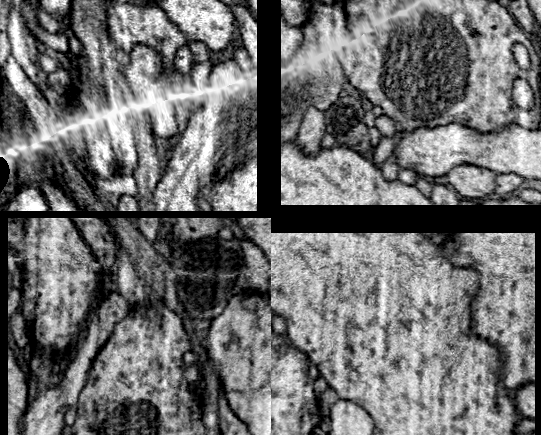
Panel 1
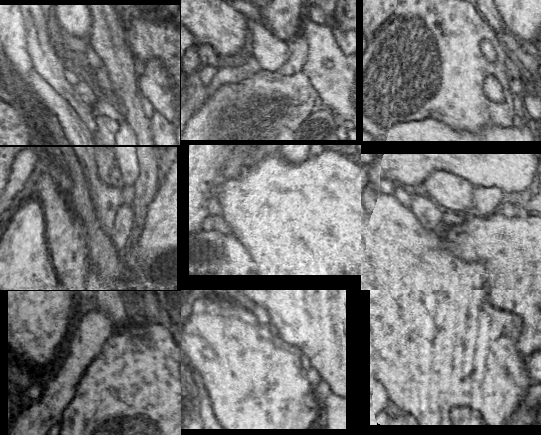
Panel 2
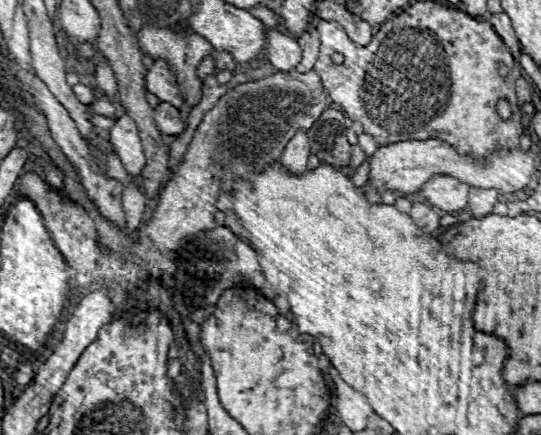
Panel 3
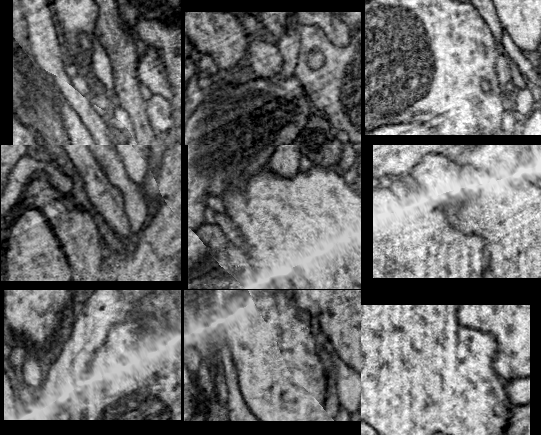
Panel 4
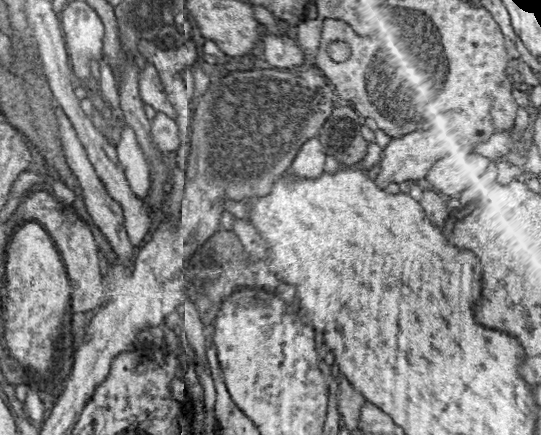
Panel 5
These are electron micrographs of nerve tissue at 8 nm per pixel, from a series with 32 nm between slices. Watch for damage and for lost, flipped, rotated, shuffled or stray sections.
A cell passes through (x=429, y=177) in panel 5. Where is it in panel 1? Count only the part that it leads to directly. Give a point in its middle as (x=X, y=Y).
(x=474, y=182)

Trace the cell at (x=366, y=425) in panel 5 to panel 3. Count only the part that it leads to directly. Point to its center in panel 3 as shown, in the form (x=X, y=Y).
(x=380, y=427)

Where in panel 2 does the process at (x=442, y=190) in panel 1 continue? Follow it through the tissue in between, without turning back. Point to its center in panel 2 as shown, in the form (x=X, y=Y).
(x=426, y=212)

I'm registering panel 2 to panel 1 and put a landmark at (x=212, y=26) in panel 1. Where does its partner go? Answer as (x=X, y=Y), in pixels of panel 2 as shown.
(x=221, y=29)

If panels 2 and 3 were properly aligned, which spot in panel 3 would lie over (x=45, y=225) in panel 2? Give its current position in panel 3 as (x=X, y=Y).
(x=42, y=218)

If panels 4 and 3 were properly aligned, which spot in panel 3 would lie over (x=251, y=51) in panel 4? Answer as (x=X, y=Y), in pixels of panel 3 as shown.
(x=270, y=49)

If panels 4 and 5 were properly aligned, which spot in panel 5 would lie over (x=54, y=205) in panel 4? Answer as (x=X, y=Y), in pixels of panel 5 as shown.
(x=54, y=217)

